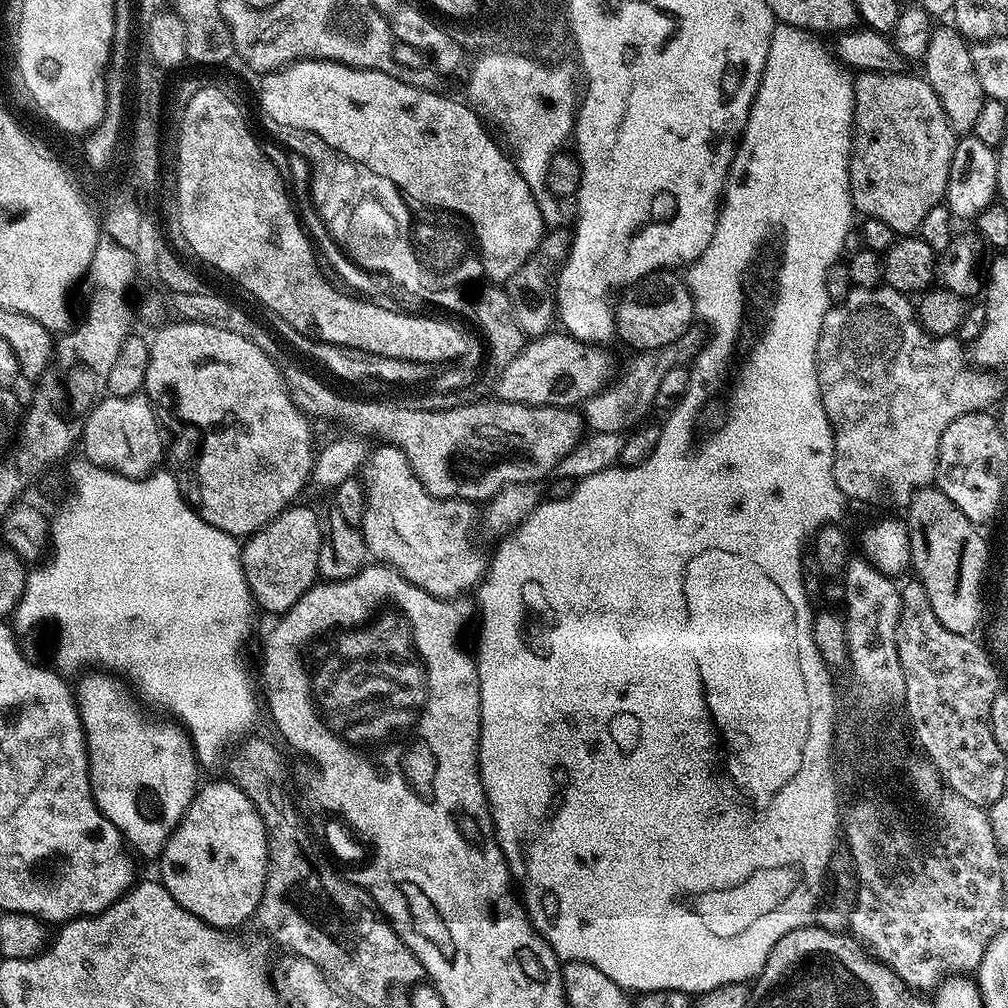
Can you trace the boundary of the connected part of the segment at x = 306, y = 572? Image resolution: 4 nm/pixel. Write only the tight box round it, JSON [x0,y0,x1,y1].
[242,506,320,612]

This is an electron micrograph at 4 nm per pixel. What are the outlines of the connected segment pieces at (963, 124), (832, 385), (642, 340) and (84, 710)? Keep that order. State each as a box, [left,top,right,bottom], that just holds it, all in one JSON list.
[[922,27,985,134],[816,286,1005,505],[615,270,693,352],[75,670,198,857]]

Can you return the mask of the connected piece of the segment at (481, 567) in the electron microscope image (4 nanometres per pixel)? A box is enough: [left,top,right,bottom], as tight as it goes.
[358,446,490,600]

